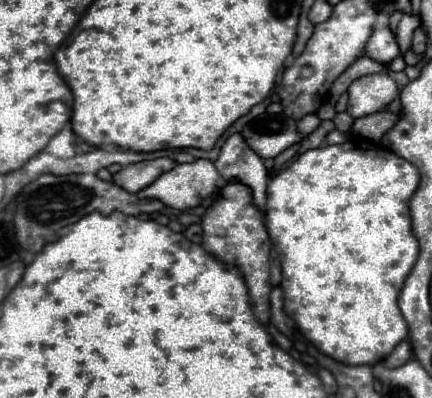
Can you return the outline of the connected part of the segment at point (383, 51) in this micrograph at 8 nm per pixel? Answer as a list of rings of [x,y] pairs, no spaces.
[[[389,27],[375,29],[365,47],[365,55],[369,55],[371,59],[375,59],[383,65],[391,63],[399,55],[399,45],[397,45],[395,33]]]

